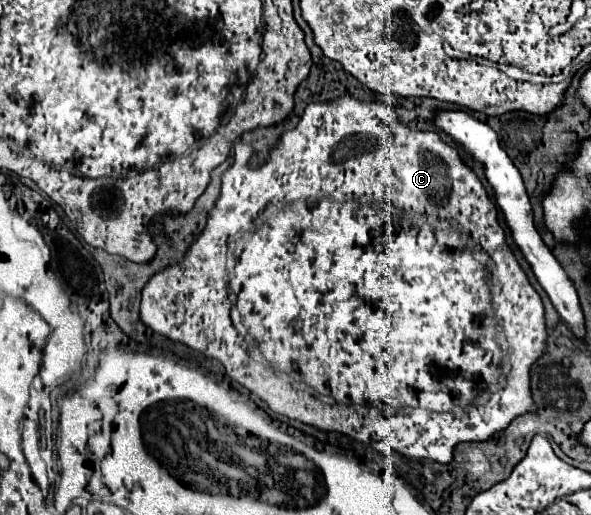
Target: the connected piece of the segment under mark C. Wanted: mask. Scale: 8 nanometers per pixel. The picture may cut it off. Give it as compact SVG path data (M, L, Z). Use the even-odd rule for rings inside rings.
M346 95L346 97L342 97L342 99L336 99L334 103L310 103L310 105L306 107L306 111L304 111L300 123L296 125L296 129L284 133L282 139L280 139L280 143L270 151L270 159L268 159L268 163L264 163L264 165L260 165L260 167L252 167L252 165L250 165L252 155L254 155L254 149L250 149L248 145L236 145L236 161L234 161L234 165L222 175L222 193L220 193L220 197L218 197L218 209L210 213L210 219L208 219L206 229L204 229L202 235L190 245L190 249L188 249L188 253L186 253L186 257L184 257L182 263L178 263L178 265L170 265L168 269L156 273L156 275L146 283L146 287L142 289L140 319L142 319L144 325L148 325L150 329L162 333L164 337L168 337L168 339L172 339L172 341L180 341L180 343L188 345L190 349L204 353L206 357L218 359L218 361L224 365L226 373L228 373L234 381L238 381L238 383L244 385L250 393L254 393L256 397L260 397L262 401L266 401L268 407L270 407L274 413L286 415L286 417L290 417L290 419L298 419L298 421L308 423L308 425L314 425L314 427L318 427L318 429L322 429L322 431L340 431L340 433L344 433L344 435L348 435L348 437L352 437L352 439L356 439L356 441L362 441L362 443L366 443L366 445L370 445L372 449L382 451L382 453L398 451L398 453L402 453L402 455L406 455L406 457L412 457L412 459L432 459L432 461L438 461L438 463L450 463L450 461L452 461L452 449L454 449L456 443L462 443L462 441L464 441L464 443L468 443L468 441L486 441L486 439L492 437L492 433L506 429L508 423L510 423L514 417L518 417L518 415L522 415L522 413L526 413L526 411L536 411L536 407L534 407L534 403L532 403L532 397L530 397L530 365L542 355L544 345L546 345L544 307L542 307L540 295L538 295L538 293L534 291L534 287L528 283L524 271L520 269L518 261L514 259L514 255L512 255L512 251L510 251L510 247L508 247L508 243L506 243L506 239L504 239L504 229L500 227L500 223L498 223L498 219L496 219L496 207L494 207L494 203L488 199L486 189L482 187L480 179L478 179L478 177L476 177L476 175L462 163L458 151L456 151L452 145L446 145L434 131L430 131L430 133L410 131L408 127L404 127L404 125L400 123L400 119L396 117L396 113L394 113L394 109L392 109L390 105L382 105L382 103L358 103L358 101L354 101L352 97ZM308 197L310 197L310 201L320 199L320 197L328 197L330 203L294 203L294 201L308 201ZM482 373L484 373L484 379L486 379L484 383L478 381L478 379L482 379ZM288 375L296 381L296 385L300 385L300 383L302 383L302 385L308 385L308 389L314 391L314 393L318 393L318 395L332 395L336 403L334 403L334 405L328 405L328 403L320 401L318 397L314 397L312 393L308 393L308 391L304 391L304 389L298 389L298 387L294 385L294 381L292 381ZM486 383L488 383L488 389L482 391L482 399L484 399L482 403L484 403L484 405L472 403L474 397L476 397L476 393L478 393L478 389L474 391L474 387L486 387ZM372 403L382 403L382 407L386 407L386 409L396 409L400 403L402 403L402 405L394 411L394 415L384 415L384 411L382 411L380 407L372 405Z

